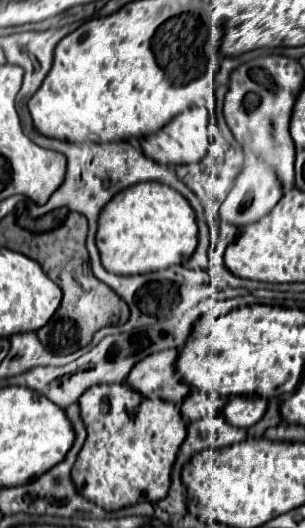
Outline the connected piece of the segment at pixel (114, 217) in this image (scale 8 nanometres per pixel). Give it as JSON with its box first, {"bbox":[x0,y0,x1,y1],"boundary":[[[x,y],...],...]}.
{"bbox":[96,181,198,275],"boundary":[[[146,181],[124,189],[100,215],[96,247],[102,265],[120,275],[142,275],[184,263],[198,247],[198,223],[190,203],[172,187]]]}

